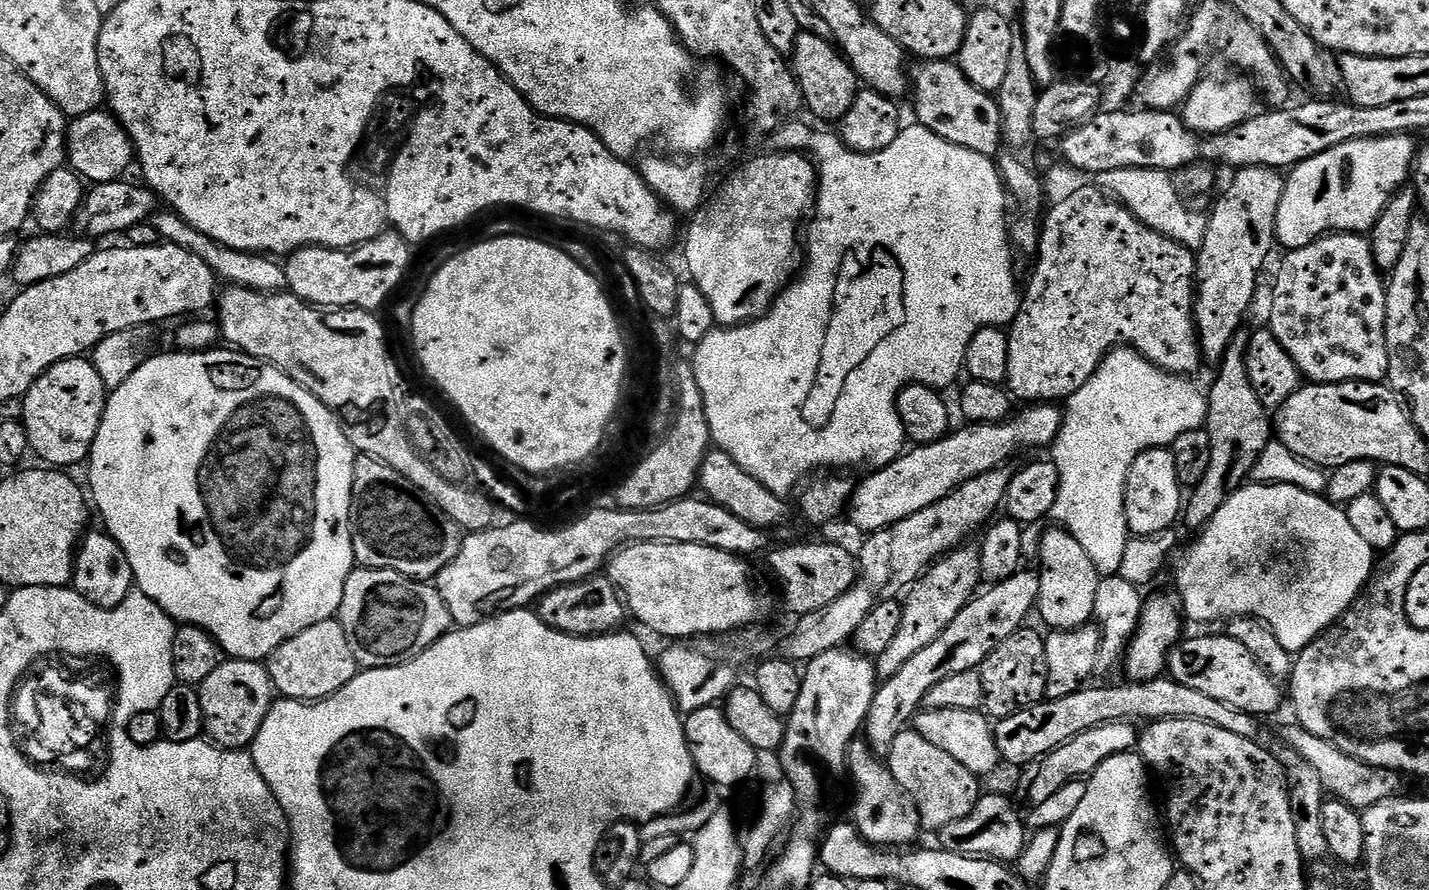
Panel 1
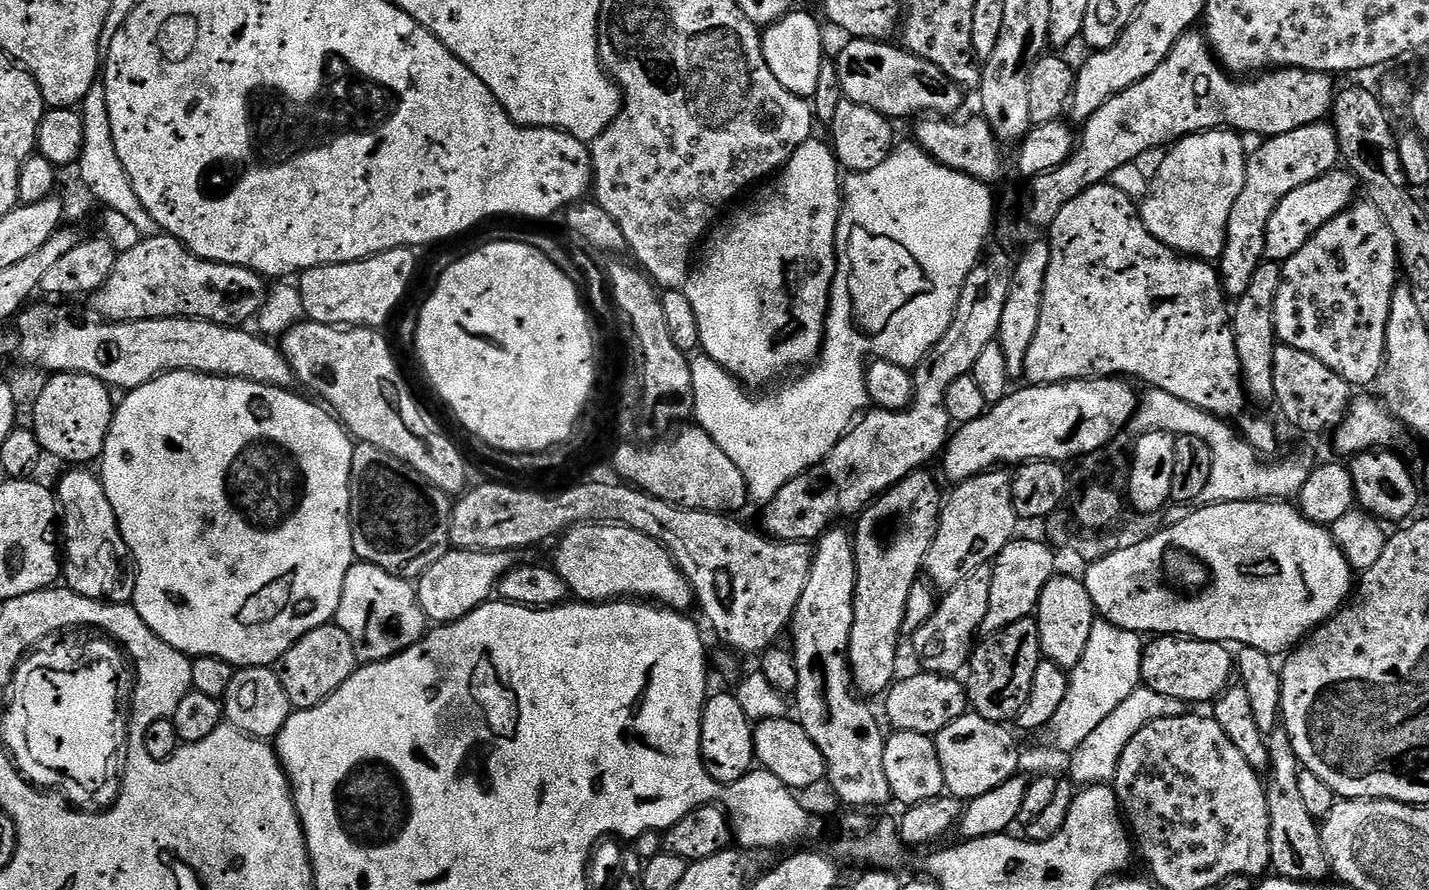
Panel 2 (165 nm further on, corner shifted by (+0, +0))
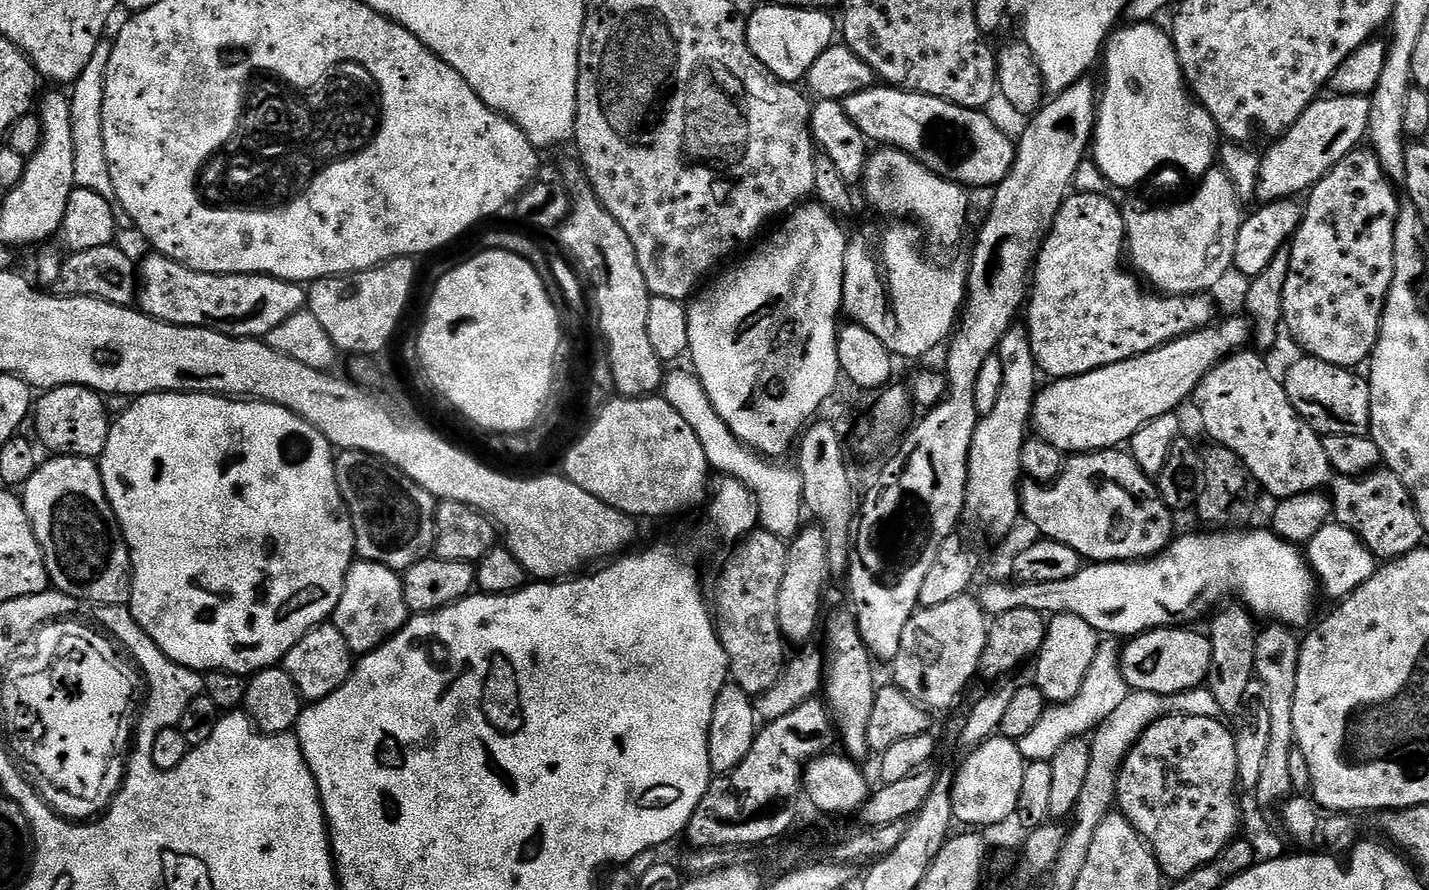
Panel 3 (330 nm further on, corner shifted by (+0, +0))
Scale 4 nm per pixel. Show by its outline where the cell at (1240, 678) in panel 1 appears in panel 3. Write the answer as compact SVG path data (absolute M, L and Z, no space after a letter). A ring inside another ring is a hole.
M1188 626L1154 628L1133 636L1119 653L1122 678L1134 692L1159 696L1176 696L1191 688L1201 687L1210 670L1210 642L1203 631L1191 632Z

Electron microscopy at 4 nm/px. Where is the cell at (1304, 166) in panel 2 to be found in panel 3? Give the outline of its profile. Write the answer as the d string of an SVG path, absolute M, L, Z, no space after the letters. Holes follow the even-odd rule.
M1328 94L1317 98L1288 132L1267 145L1268 153L1265 151L1260 157L1255 199L1271 202L1295 197L1295 192L1307 193L1331 168L1338 166L1346 154L1365 143L1369 122L1368 96Z

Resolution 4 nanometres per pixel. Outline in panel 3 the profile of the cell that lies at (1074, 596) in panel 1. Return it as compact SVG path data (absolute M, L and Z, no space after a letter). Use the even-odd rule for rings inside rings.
M1074 614L1053 616L1048 620L1046 638L1034 657L1034 683L1049 705L1068 704L1082 690L1083 679L1086 678L1101 641L1101 633L1096 632L1090 622L1082 622L1082 618Z

